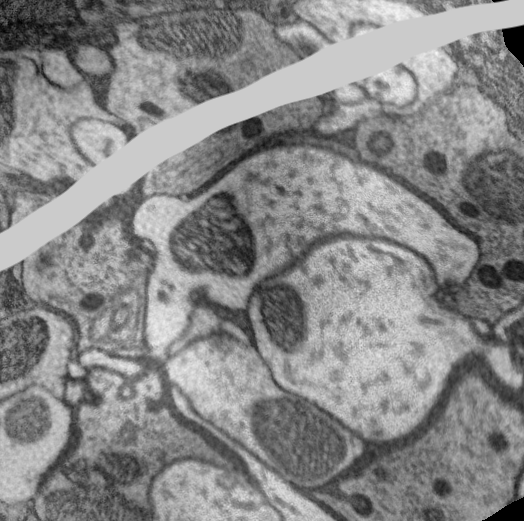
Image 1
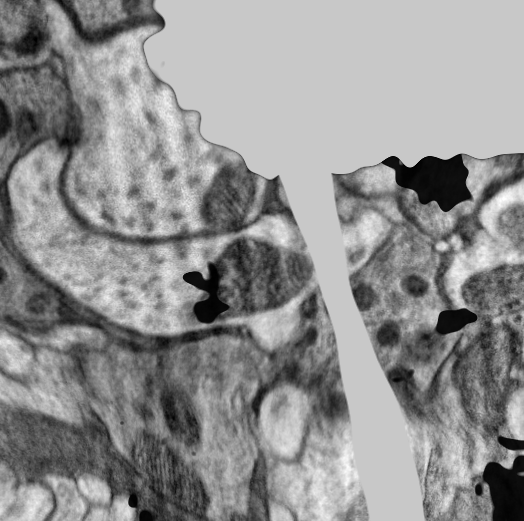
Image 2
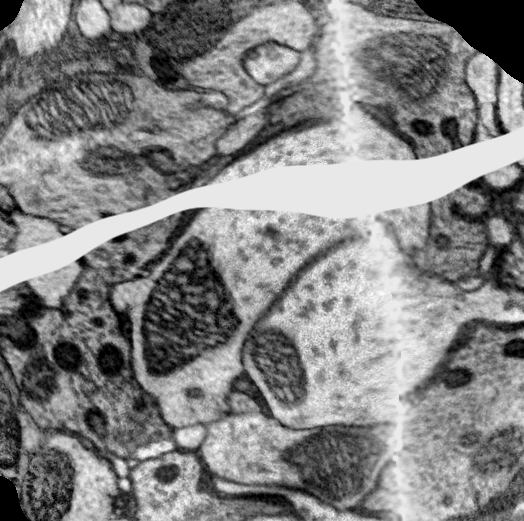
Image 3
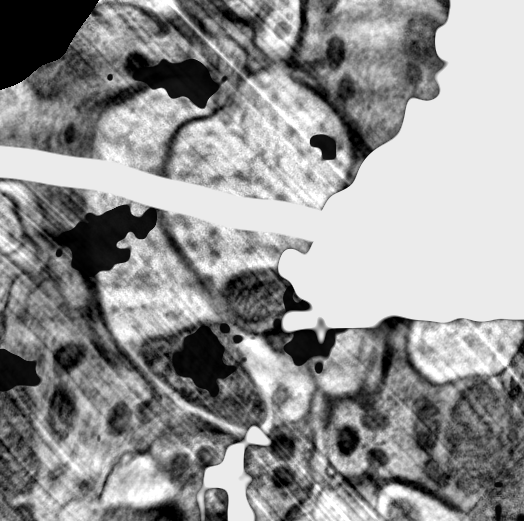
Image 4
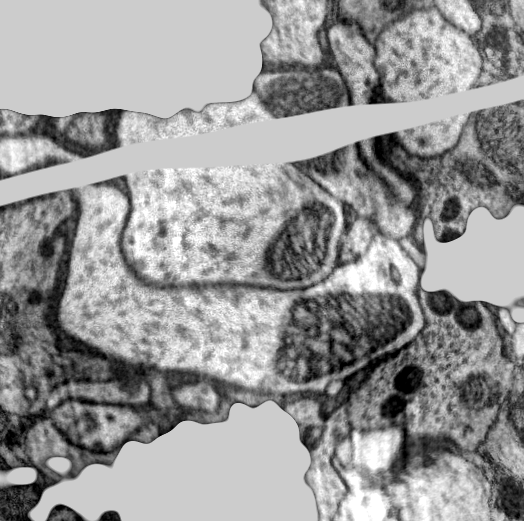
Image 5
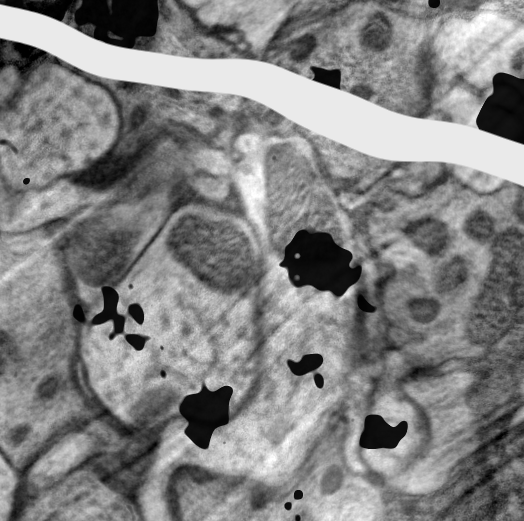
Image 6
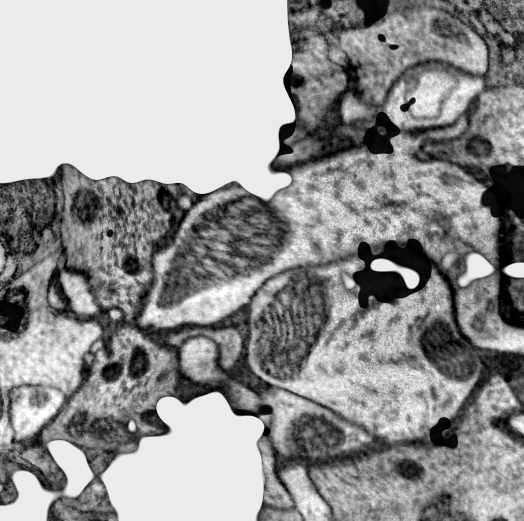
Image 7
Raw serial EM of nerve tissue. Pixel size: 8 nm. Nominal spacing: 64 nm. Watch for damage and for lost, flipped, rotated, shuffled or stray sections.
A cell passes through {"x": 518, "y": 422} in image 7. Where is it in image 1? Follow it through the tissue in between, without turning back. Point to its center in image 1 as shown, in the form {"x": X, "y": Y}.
{"x": 360, "y": 328}

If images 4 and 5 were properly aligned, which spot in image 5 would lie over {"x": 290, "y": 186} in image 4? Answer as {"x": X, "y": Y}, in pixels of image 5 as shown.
{"x": 239, "y": 183}

